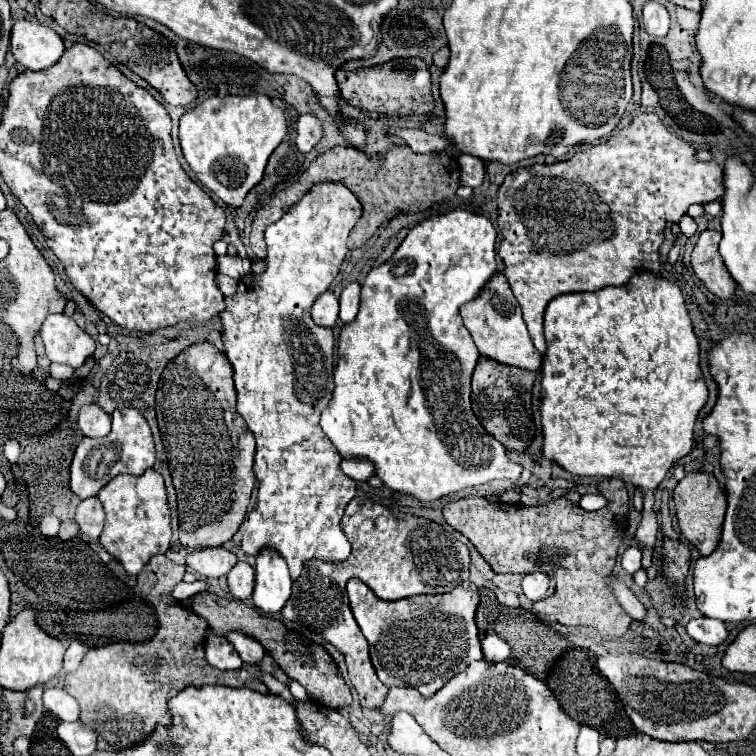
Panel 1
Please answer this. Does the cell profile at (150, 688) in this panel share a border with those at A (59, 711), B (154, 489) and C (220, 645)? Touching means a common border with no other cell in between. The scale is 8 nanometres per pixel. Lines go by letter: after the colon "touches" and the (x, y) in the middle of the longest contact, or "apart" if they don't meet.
A: touches (74, 698)
B: touches (148, 561)
C: touches (212, 665)

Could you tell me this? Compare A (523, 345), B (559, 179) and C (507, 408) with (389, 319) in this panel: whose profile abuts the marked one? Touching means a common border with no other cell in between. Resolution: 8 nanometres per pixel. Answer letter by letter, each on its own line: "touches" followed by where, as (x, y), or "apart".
A: touches (463, 320)
B: touches (495, 225)
C: touches (477, 416)

